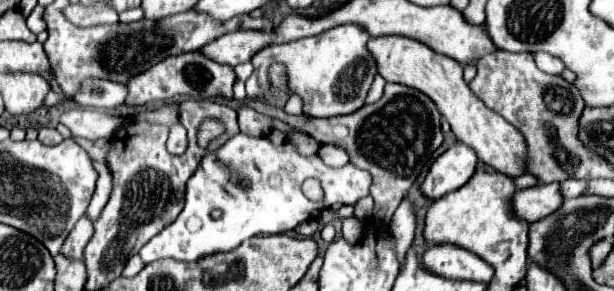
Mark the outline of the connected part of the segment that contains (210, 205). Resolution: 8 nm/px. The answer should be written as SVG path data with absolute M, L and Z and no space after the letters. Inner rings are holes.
M238 133L224 147L220 147L214 153L208 153L202 159L200 167L186 183L184 209L180 211L180 215L176 217L174 223L170 223L164 231L160 231L160 235L152 237L142 247L140 257L144 259L144 263L152 263L158 259L178 259L178 261L194 263L194 261L200 261L202 257L208 257L214 253L224 253L224 251L228 253L228 251L236 249L242 241L246 241L254 235L274 235L274 233L292 231L298 223L320 217L320 211L334 203L354 205L360 197L368 195L370 183L372 183L372 177L366 171L354 167L352 163L348 163L346 167L340 167L340 169L332 169L332 167L324 165L320 157L302 157L290 143L284 143L282 147L274 147L264 137L256 139L256 137ZM314 169L316 169L316 179L322 181L322 189L324 189L324 201L320 201L320 203L306 199L300 189L300 185L306 177L314 177L312 175Z

